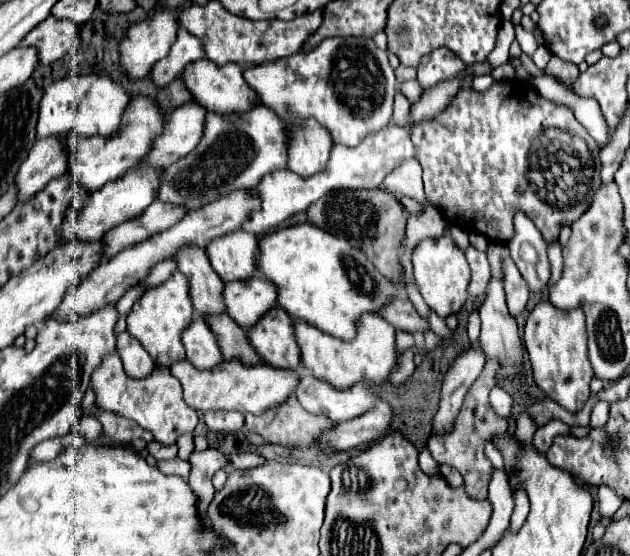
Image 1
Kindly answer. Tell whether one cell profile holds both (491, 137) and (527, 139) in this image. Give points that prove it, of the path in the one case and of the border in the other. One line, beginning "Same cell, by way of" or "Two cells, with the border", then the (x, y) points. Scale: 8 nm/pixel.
Same cell, by way of (511, 131)

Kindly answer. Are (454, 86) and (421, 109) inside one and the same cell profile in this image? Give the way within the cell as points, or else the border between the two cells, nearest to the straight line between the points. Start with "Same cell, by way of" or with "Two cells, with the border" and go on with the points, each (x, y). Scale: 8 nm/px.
Same cell, by way of (437, 96)

